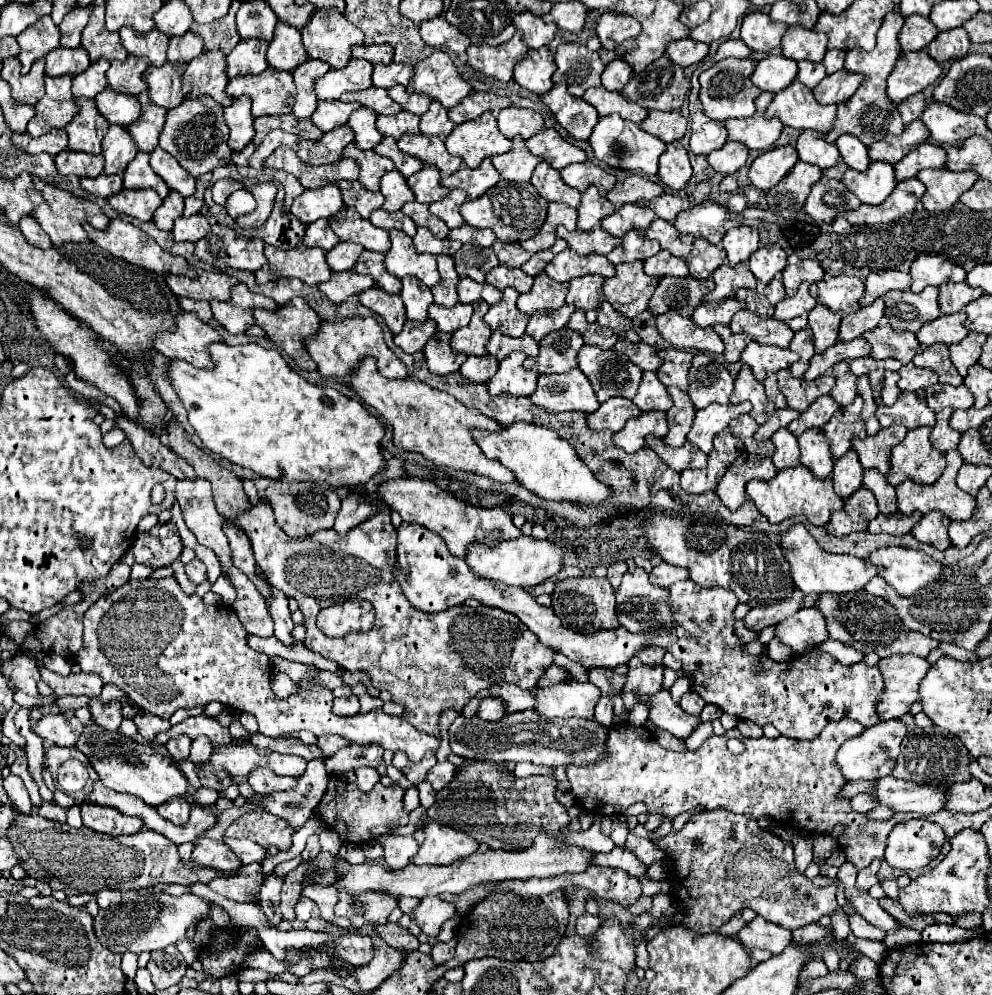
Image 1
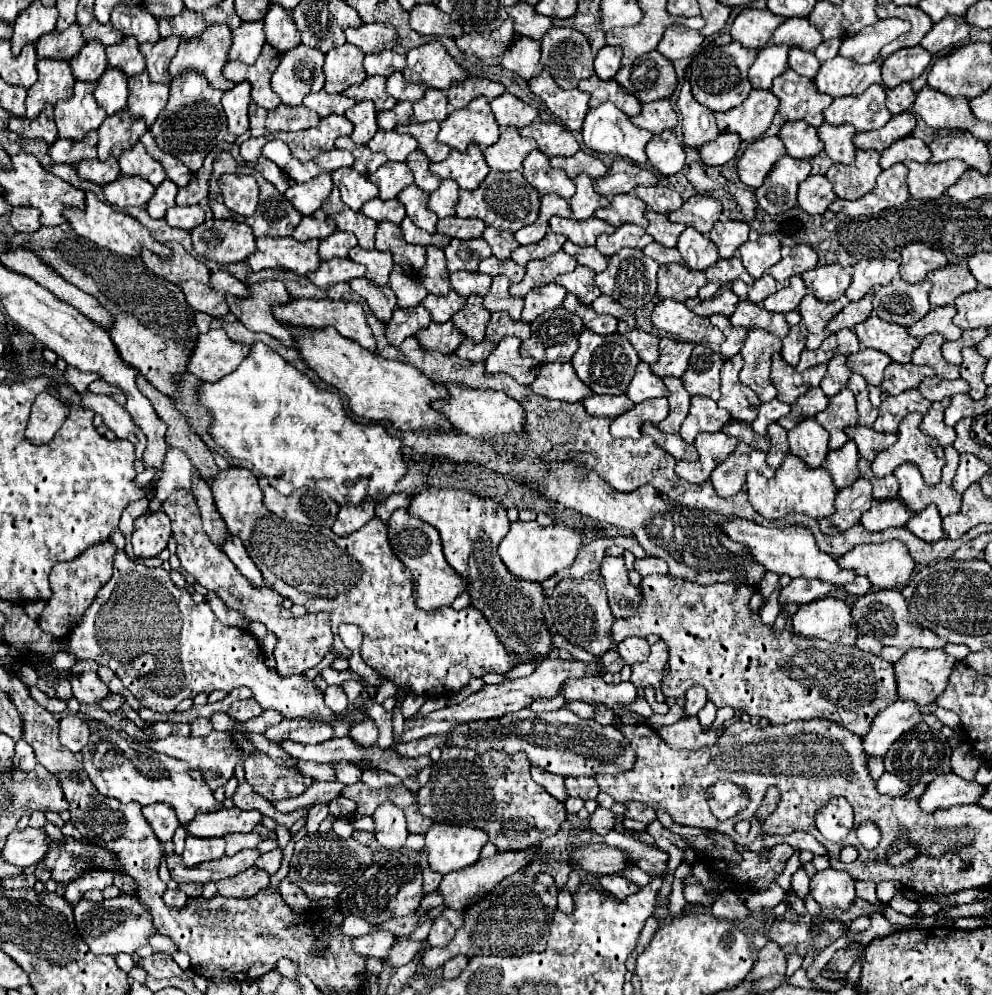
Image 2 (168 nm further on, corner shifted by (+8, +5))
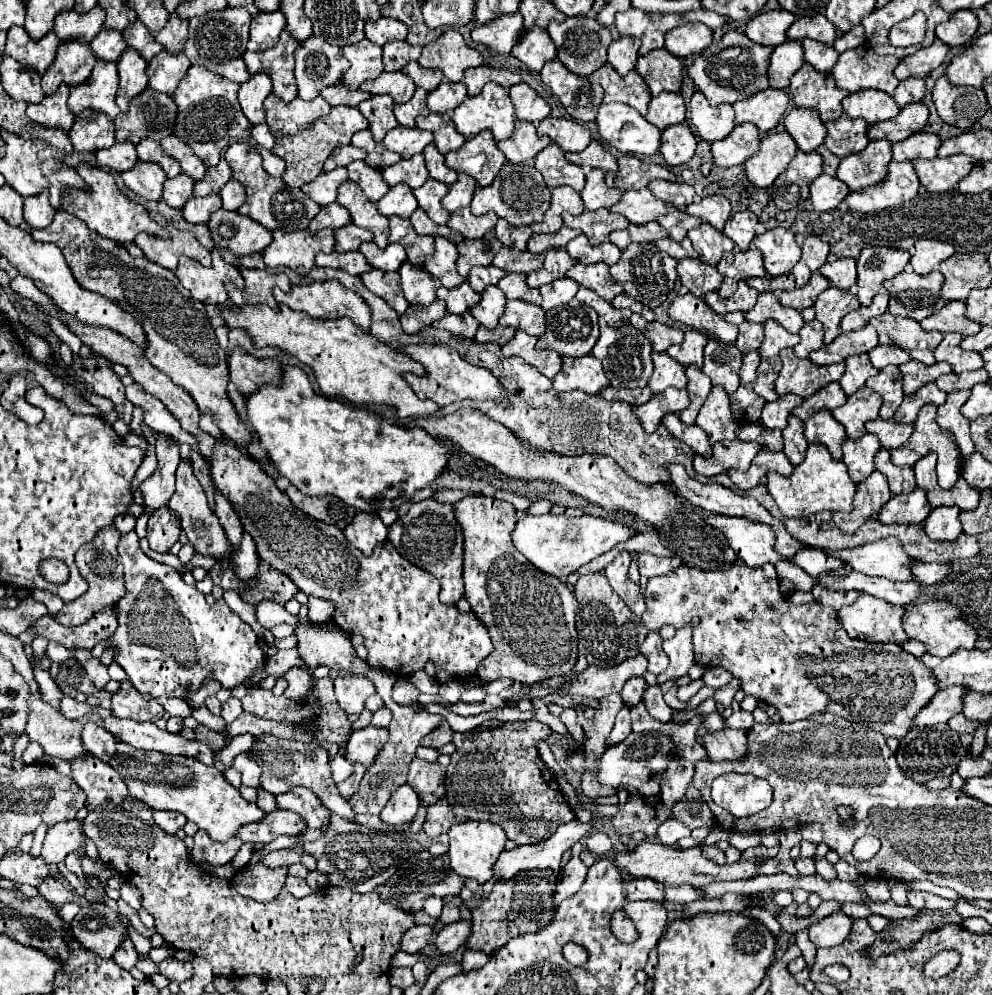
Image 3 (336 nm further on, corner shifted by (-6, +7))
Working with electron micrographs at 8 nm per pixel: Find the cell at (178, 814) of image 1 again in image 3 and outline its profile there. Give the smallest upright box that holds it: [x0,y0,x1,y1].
[154,811,186,835]

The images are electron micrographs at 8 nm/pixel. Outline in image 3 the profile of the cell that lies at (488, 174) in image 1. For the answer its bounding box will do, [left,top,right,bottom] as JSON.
[446,131,504,187]

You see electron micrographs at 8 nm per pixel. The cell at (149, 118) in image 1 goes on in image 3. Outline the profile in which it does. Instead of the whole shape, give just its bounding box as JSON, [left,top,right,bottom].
[146,51,190,97]

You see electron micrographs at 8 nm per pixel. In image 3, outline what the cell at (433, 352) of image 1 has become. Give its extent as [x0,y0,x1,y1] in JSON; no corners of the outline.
[434,311,478,339]

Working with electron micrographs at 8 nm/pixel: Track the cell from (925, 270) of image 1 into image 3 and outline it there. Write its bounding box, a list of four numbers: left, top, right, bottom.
[910,239,954,275]

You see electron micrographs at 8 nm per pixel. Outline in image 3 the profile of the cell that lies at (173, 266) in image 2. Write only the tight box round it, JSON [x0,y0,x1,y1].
[136,227,202,271]

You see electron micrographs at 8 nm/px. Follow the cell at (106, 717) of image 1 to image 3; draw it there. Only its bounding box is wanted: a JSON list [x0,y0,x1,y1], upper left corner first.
[74,649,110,689]

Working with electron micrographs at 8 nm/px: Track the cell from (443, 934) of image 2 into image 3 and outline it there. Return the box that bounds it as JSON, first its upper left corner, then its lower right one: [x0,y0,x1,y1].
[442,905,462,925]

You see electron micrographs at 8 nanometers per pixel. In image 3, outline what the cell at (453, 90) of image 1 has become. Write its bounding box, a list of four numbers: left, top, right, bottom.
[418,29,484,83]

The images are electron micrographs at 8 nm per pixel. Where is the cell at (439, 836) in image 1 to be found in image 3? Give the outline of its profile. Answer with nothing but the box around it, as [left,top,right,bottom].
[448,821,506,885]

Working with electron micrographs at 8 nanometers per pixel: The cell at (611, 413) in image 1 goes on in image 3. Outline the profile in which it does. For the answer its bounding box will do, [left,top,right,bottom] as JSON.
[600,387,652,405]

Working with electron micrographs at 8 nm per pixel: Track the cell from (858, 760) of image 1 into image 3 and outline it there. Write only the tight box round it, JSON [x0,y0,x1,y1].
[914,687,966,727]

